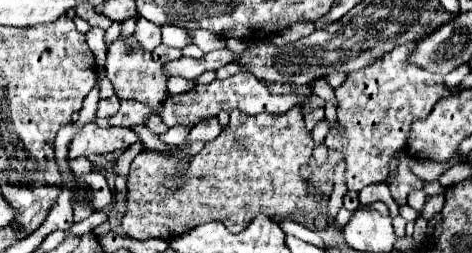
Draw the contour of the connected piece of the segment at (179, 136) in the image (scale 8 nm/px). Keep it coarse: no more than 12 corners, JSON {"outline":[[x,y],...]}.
{"outline":[[186,126],[170,128],[160,140],[166,144],[186,142],[190,128]]}

